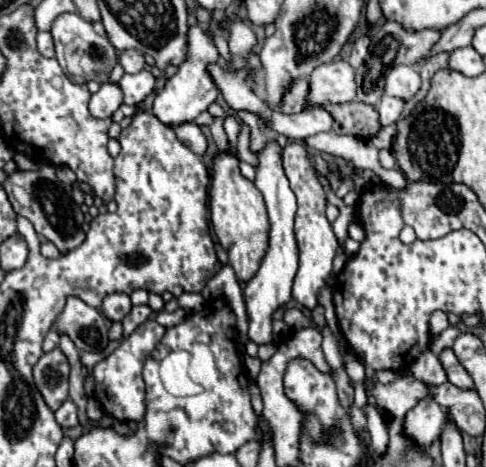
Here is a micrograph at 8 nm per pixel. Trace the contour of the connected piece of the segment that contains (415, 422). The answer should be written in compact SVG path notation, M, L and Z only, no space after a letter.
M421 401L403 419L403 433L413 439L415 445L427 449L435 439L439 439L445 425L443 409L435 401Z

